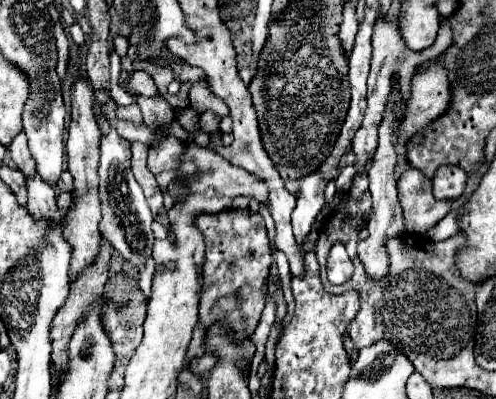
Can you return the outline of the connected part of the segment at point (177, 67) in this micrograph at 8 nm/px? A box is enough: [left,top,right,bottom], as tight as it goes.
[171,61,205,83]

